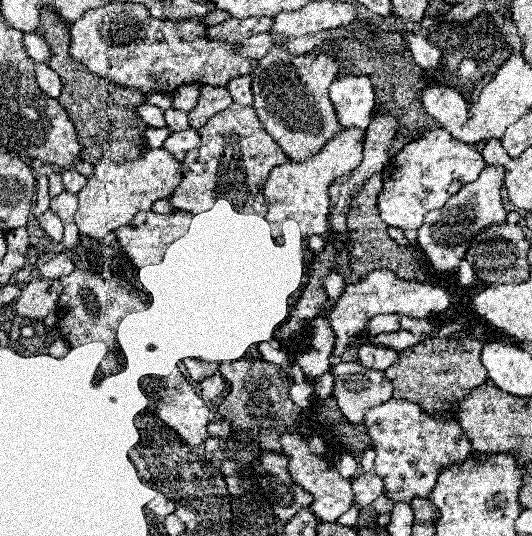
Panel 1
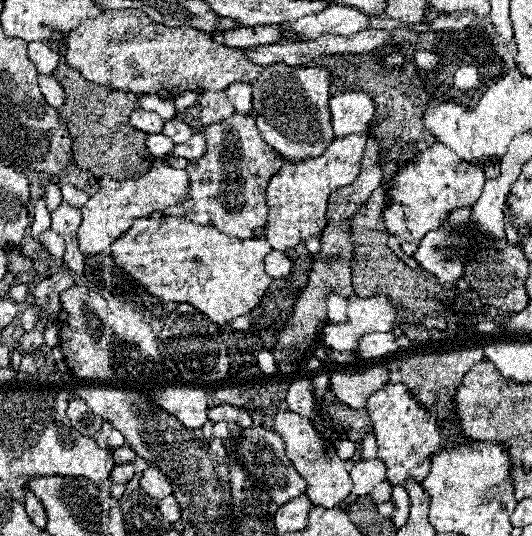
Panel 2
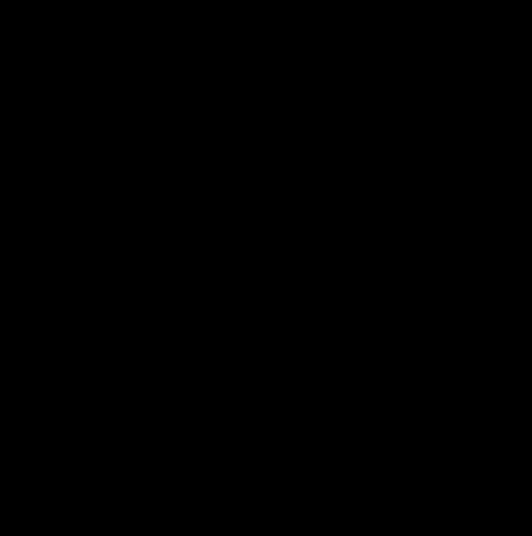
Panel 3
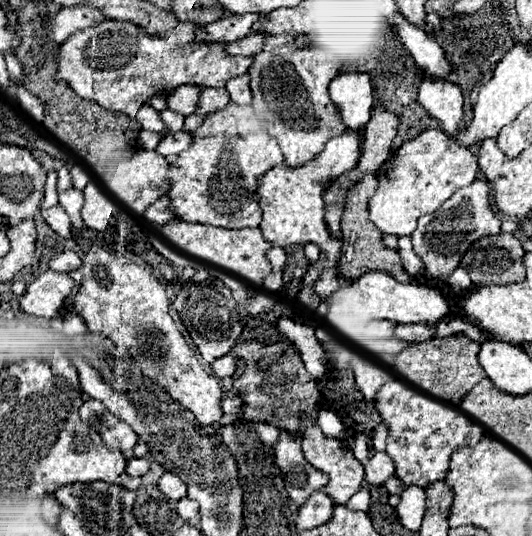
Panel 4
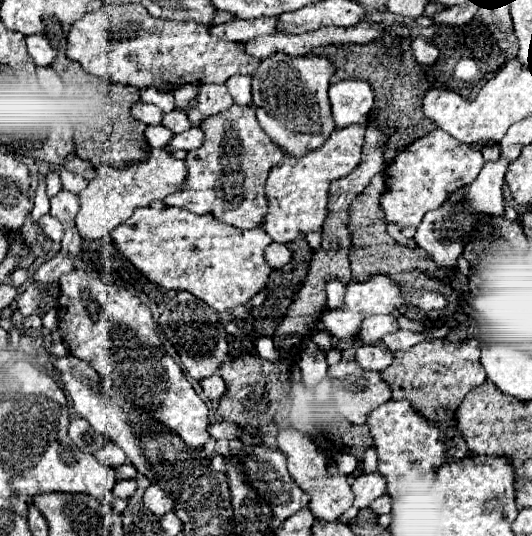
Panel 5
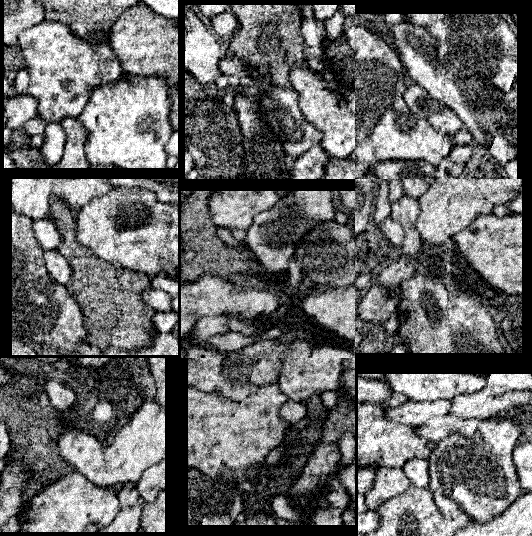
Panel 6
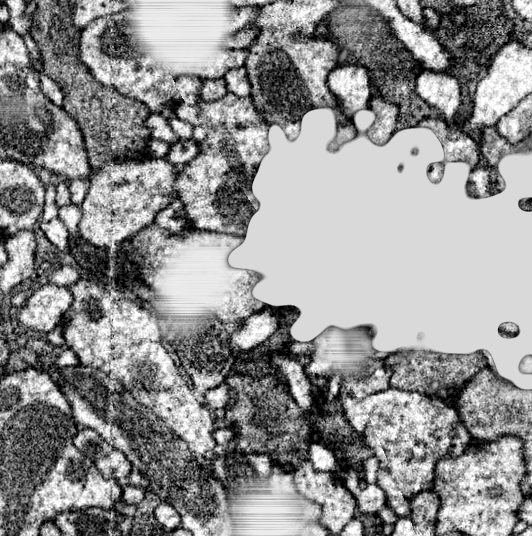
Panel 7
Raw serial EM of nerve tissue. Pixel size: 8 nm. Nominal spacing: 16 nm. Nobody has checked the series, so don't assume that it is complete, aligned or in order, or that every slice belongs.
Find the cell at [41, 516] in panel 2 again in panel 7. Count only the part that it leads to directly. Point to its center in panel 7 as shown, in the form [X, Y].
[49, 534]

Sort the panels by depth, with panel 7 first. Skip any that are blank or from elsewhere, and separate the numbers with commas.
7, 4, 1, 6, 5, 2

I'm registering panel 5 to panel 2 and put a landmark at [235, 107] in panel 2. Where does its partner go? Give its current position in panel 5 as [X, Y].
[234, 99]

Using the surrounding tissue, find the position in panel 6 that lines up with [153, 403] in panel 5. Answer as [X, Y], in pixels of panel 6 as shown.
[489, 69]

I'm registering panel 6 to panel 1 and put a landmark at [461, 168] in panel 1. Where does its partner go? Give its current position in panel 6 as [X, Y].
[97, 511]

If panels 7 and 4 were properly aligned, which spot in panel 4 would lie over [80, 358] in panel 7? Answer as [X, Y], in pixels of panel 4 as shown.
[89, 325]

